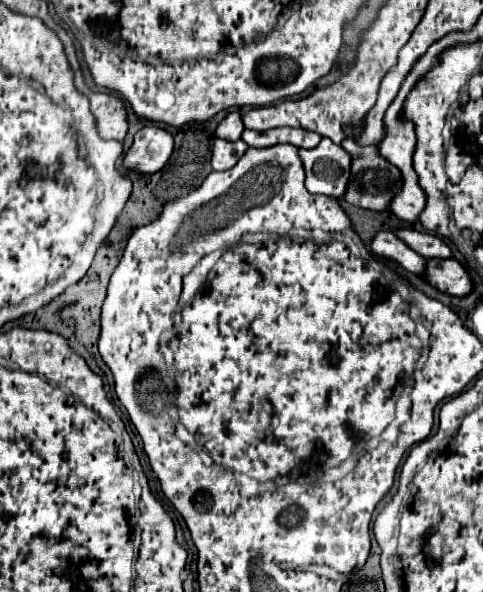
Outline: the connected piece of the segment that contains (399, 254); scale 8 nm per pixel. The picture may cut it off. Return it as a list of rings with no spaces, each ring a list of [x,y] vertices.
[[[377,232],[371,240],[371,250],[377,256],[389,258],[397,264],[401,264],[405,270],[421,276],[423,274],[423,266],[425,266],[425,258],[415,254],[405,242],[401,242],[393,232]]]

